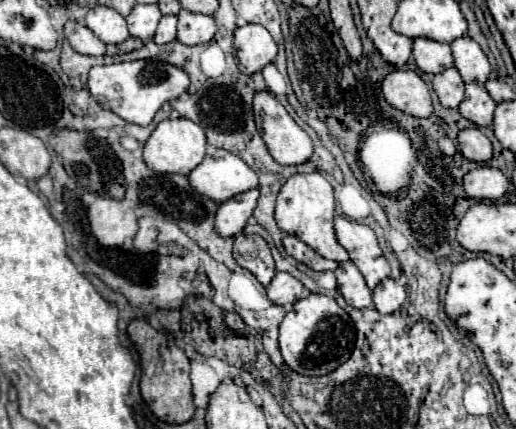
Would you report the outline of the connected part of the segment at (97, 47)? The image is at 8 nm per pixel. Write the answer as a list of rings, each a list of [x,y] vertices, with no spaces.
[[[70,20],[64,26],[64,32],[72,48],[76,48],[76,52],[84,52],[88,56],[106,56],[106,44],[88,26],[76,20]]]

